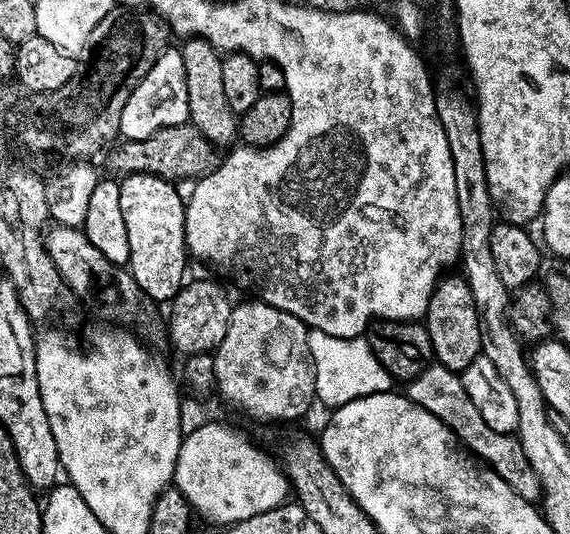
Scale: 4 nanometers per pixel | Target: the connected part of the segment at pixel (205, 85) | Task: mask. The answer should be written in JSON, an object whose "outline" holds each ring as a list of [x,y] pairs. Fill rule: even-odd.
{"outline":[[[189,39],[180,46],[181,58],[185,64],[187,99],[189,100],[189,121],[209,140],[213,146],[232,146],[239,137],[239,117],[231,111],[227,94],[223,91],[223,57],[208,41]]]}

